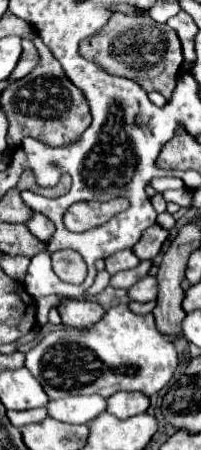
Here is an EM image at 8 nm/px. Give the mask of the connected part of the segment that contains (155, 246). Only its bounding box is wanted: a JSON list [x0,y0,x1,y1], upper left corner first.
[132,223,168,259]

